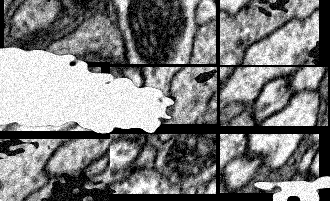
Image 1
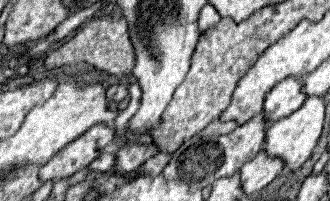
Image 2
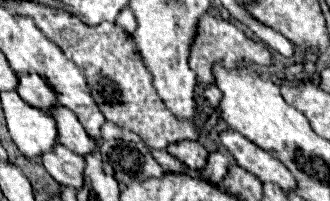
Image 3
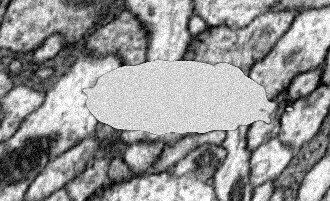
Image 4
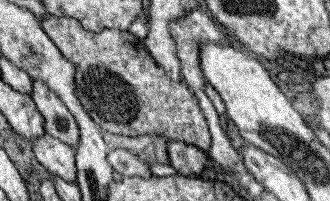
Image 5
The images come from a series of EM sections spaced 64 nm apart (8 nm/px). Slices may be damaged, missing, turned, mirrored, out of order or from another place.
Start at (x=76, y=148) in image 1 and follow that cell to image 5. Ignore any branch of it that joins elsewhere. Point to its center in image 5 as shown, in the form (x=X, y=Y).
(x=289, y=191)

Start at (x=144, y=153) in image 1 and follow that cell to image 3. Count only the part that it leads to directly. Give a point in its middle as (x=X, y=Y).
(x=169, y=164)

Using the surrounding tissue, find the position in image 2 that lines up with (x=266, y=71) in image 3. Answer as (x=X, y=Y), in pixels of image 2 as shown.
(x=63, y=71)

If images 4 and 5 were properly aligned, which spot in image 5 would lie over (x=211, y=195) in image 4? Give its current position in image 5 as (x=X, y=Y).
(x=118, y=195)

